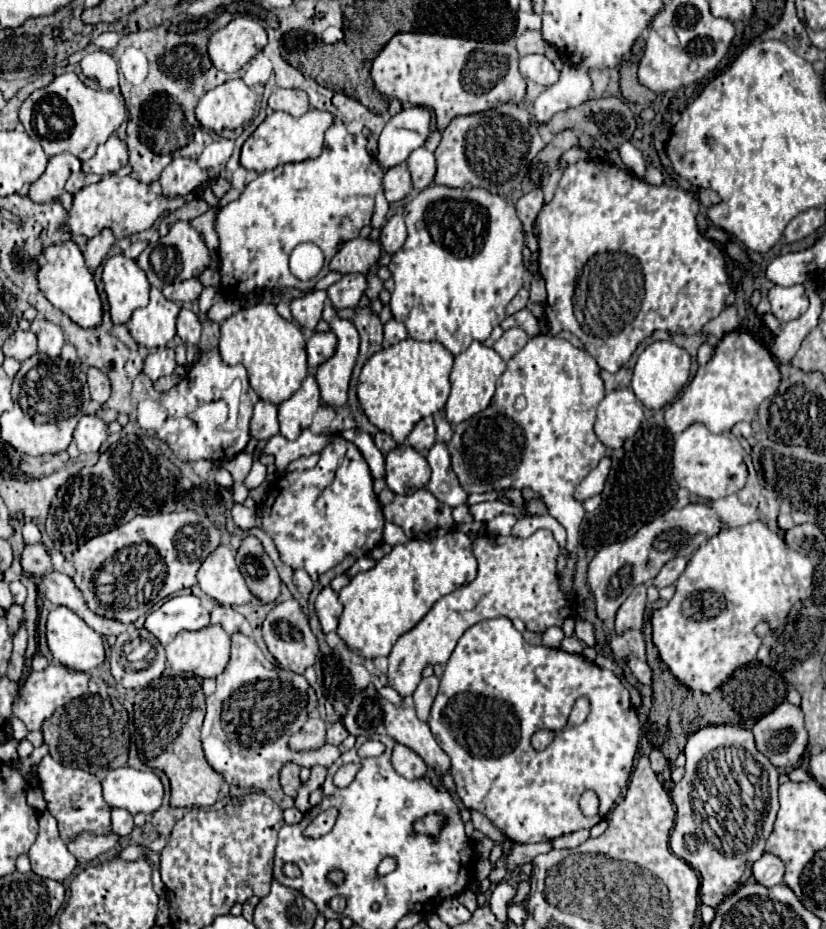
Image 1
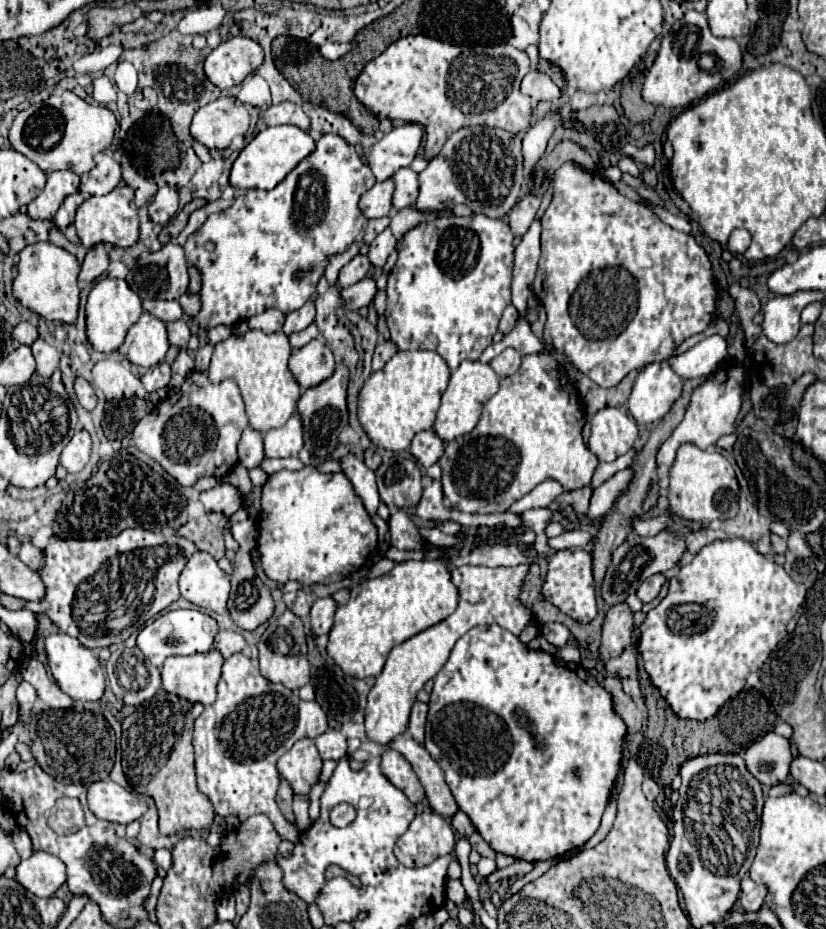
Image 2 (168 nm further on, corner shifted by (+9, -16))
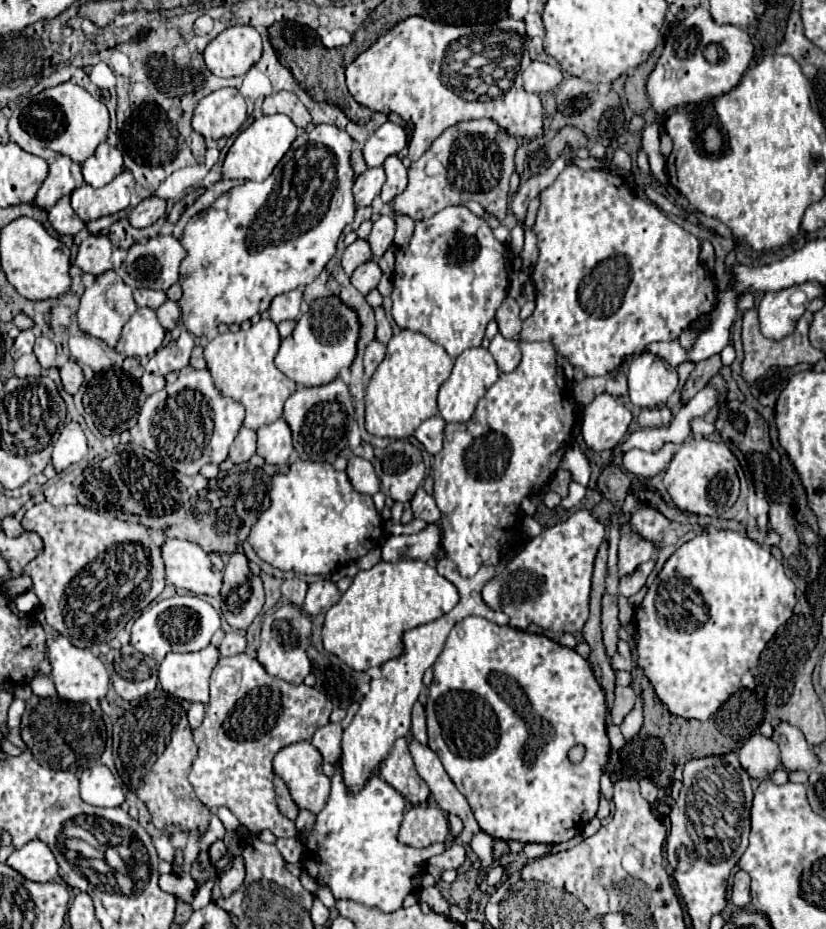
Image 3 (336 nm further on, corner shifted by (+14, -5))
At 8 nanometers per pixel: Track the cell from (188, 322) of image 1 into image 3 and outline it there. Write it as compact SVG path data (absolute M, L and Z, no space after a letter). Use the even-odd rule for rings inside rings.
M166 301L156 309L158 321L166 331L172 331L180 323L180 305L176 301Z

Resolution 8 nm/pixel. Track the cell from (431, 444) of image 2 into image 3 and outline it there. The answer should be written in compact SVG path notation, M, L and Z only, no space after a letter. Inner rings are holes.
M440 415L426 419L414 433L414 437L424 445L424 449L430 455L436 455L442 449L442 431L444 431L444 419Z

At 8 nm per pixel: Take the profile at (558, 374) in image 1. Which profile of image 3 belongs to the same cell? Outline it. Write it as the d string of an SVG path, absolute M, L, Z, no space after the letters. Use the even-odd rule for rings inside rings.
M520 341L520 351L522 351L520 365L514 371L510 371L510 373L500 373L498 381L478 401L472 419L466 421L466 423L450 423L450 425L446 425L446 429L444 429L444 447L442 447L440 453L434 455L434 461L432 461L434 499L436 499L438 509L442 511L442 521L440 521L442 523L442 529L444 529L444 541L442 541L442 545L444 545L446 557L450 557L458 565L458 571L460 571L462 577L472 577L478 571L478 567L484 565L484 563L490 563L490 565L500 565L502 563L502 551L514 541L514 529L518 525L516 521L520 521L520 501L524 497L530 497L530 495L542 491L542 487L554 475L560 459L566 453L566 449L570 447L570 421L572 421L572 427L574 427L574 419L576 419L578 407L572 401L570 387L566 385L566 379L564 379L562 371L556 365L556 351L554 351L554 347L548 341L534 341L534 343Z

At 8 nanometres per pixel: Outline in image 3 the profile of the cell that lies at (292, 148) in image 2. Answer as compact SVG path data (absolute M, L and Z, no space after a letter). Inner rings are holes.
M270 115L270 117L260 117L256 119L250 127L246 127L230 147L224 165L222 165L222 175L226 179L248 179L248 181L264 181L272 169L280 163L280 159L286 155L290 149L292 141L296 139L298 129L286 115Z

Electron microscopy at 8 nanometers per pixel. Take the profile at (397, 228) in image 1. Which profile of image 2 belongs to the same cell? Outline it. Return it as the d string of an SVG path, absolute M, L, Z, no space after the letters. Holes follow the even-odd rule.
M385 228L369 246L371 264L377 266L377 268L383 268L387 258L389 258L389 254L395 250L395 244L397 244L397 240L395 240L393 232L389 228Z

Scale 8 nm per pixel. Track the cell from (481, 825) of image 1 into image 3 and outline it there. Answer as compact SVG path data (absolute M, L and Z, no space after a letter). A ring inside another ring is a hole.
M478 831L478 833L472 837L472 843L470 843L470 847L472 847L472 851L474 851L474 853L480 857L482 865L484 865L484 867L490 867L490 863L492 863L494 839L492 839L488 833L484 833L484 831Z

